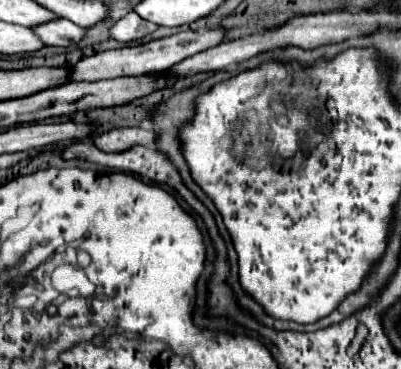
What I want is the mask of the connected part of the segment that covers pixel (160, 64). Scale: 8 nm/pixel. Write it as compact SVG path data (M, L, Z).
M183 30L169 38L151 40L151 42L137 44L137 46L125 46L119 50L97 52L89 58L79 60L77 66L73 66L71 80L73 82L81 82L81 80L95 82L95 80L107 80L107 78L119 78L119 76L141 76L141 74L149 74L149 72L163 72L163 70L169 70L171 66L179 64L187 56L193 56L195 52L217 46L223 40L225 40L225 34L221 30Z

